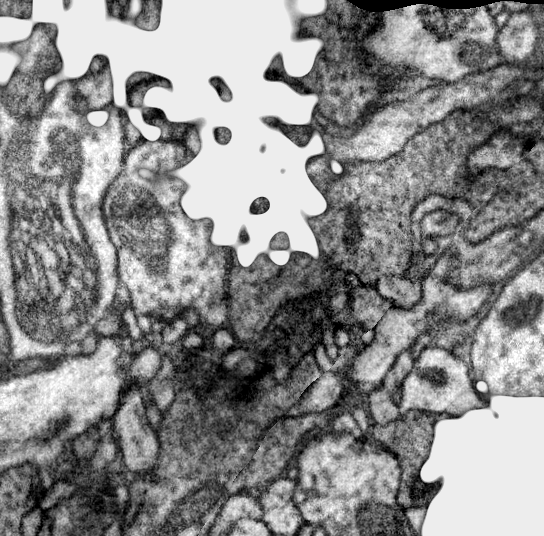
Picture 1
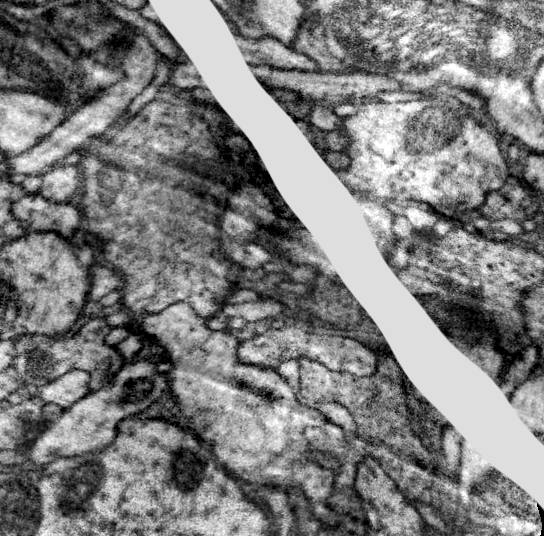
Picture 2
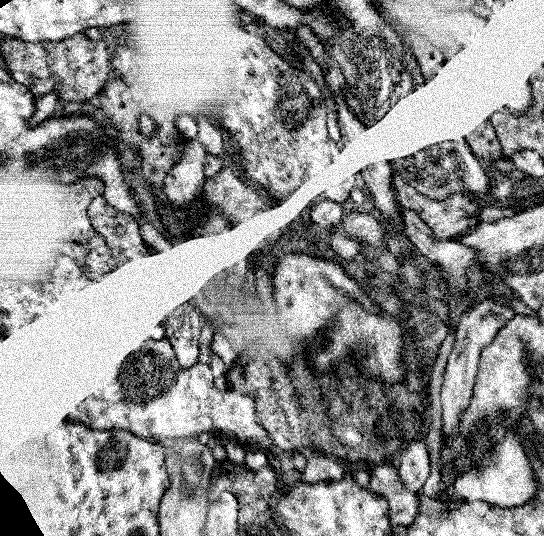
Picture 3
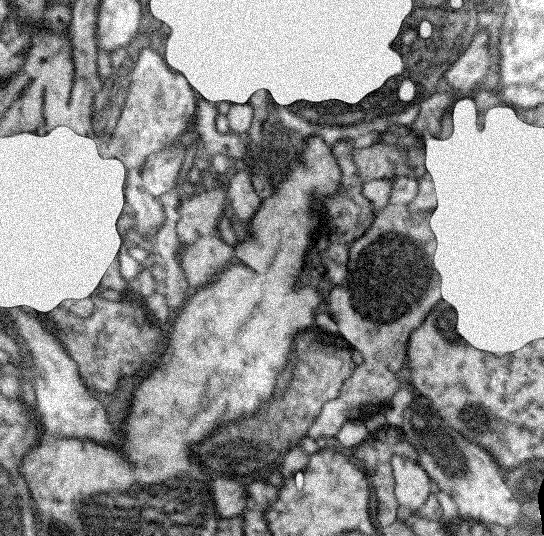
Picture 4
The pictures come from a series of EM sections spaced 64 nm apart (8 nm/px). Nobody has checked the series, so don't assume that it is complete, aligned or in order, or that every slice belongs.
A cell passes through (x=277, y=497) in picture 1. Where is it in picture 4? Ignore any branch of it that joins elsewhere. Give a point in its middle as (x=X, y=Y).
(x=262, y=495)

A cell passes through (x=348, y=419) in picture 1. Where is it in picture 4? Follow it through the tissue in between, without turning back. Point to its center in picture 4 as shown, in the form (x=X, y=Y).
(x=296, y=461)

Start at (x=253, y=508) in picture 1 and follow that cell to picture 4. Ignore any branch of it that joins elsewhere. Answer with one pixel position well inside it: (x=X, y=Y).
(x=230, y=497)

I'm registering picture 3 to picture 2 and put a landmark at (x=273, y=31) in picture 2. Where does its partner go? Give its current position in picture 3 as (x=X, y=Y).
(x=464, y=248)

